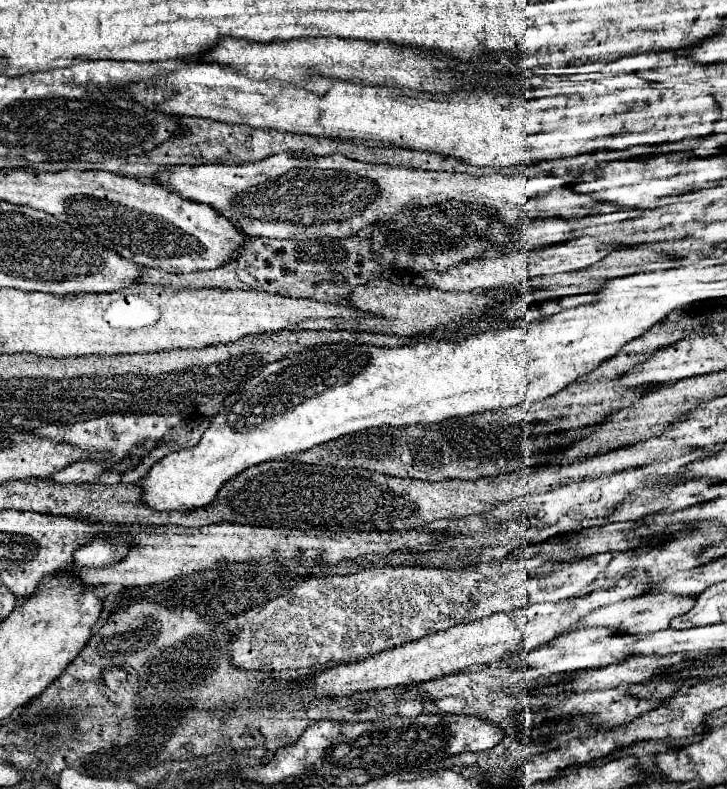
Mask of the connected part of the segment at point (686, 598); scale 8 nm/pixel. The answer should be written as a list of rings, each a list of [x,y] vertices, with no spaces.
[[[641,595],[635,599],[625,599],[607,607],[599,607],[585,615],[573,629],[585,629],[585,627],[609,627],[619,631],[621,635],[641,635],[647,631],[659,631],[667,629],[669,621],[677,615],[687,613],[693,607],[693,595]]]

